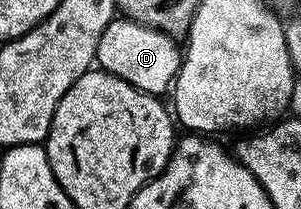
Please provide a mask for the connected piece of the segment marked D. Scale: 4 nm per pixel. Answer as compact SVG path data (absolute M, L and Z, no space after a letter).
M115 16L100 36L96 62L109 74L128 80L128 84L149 94L162 96L165 95L165 90L167 93L173 87L174 78L182 66L184 57L179 43L177 46L174 42L177 41L169 34L161 34L159 30L141 26L138 22L131 22L125 16Z

